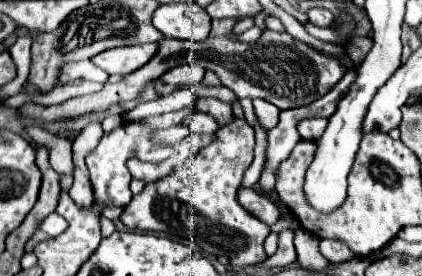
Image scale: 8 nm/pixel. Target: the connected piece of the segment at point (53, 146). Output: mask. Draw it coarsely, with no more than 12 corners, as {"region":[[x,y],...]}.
{"region":[[32,125],[28,135],[46,146],[50,165],[72,175],[72,145]]}

